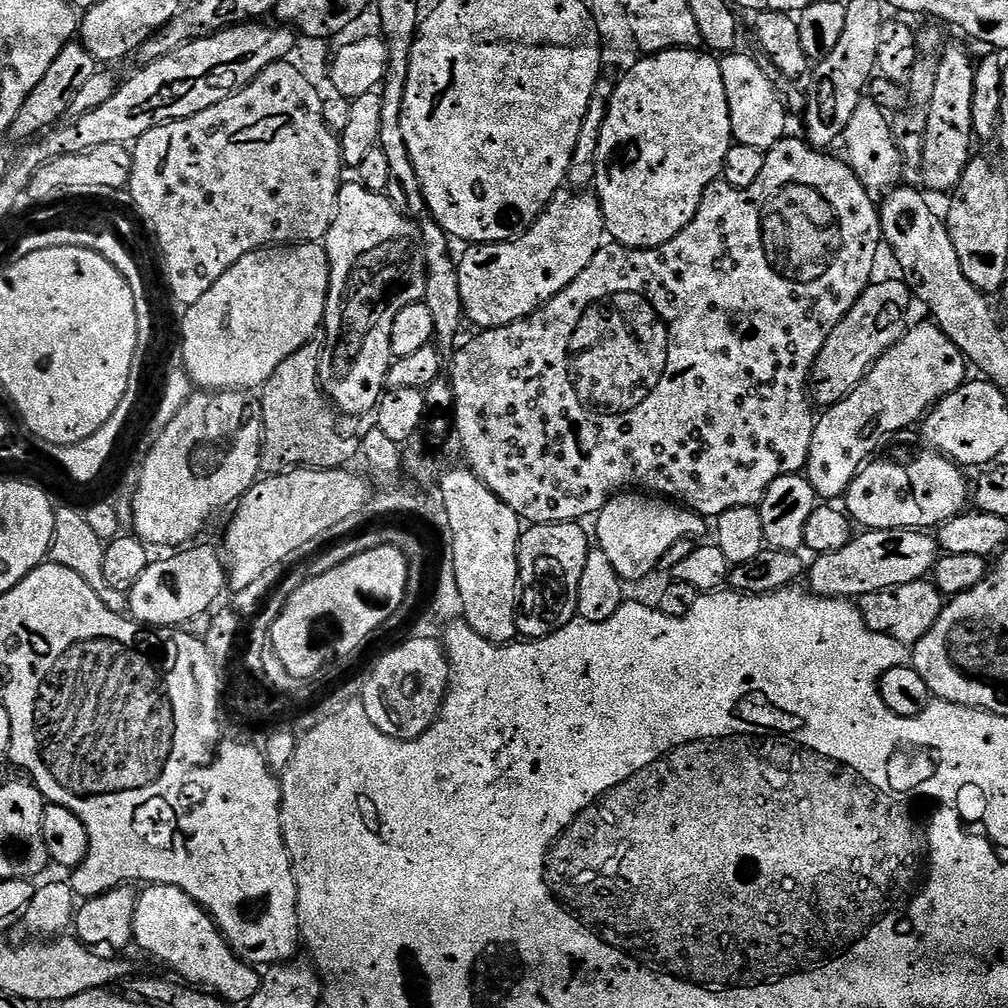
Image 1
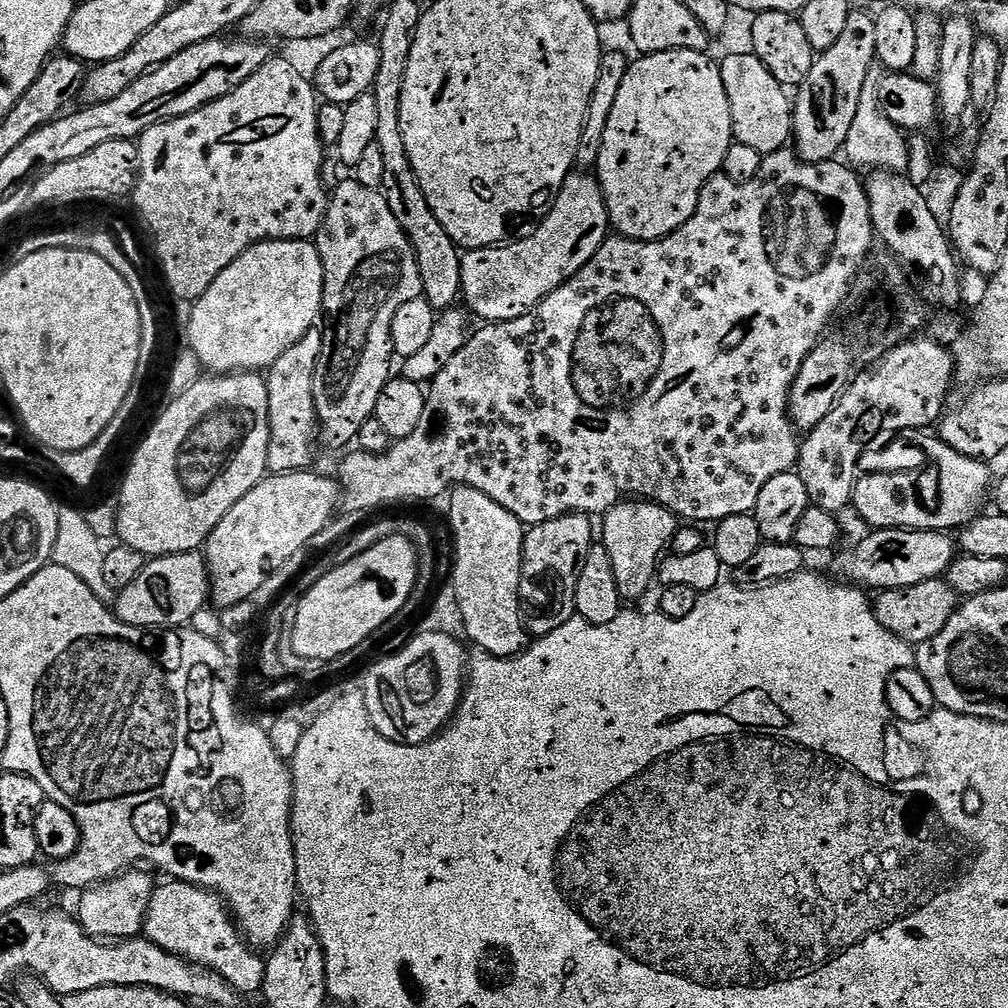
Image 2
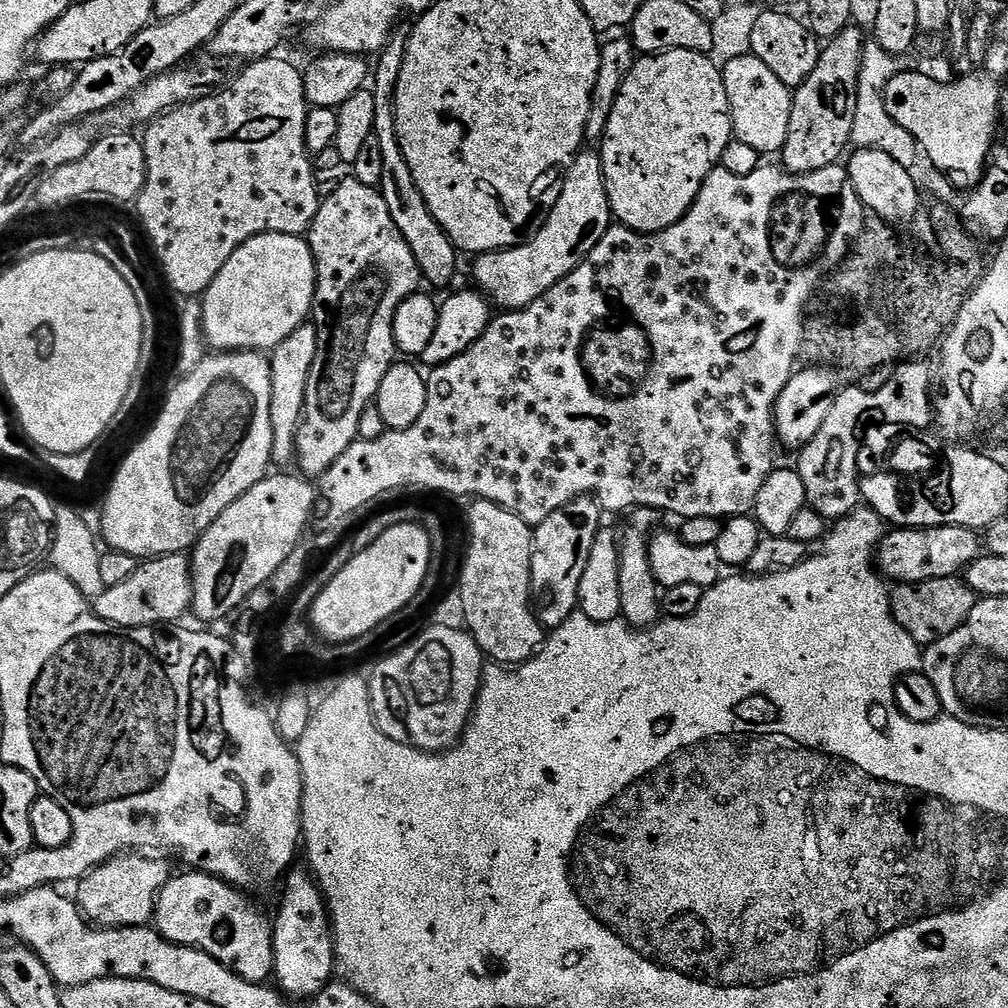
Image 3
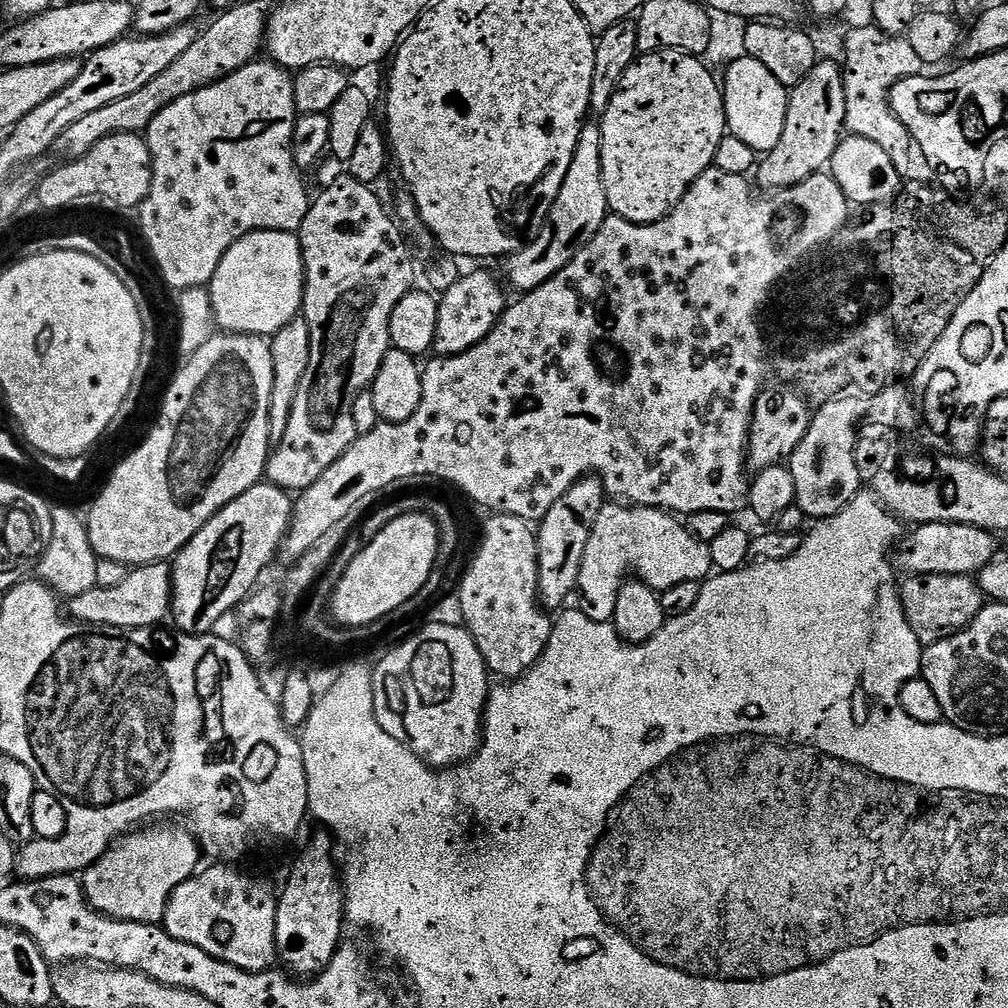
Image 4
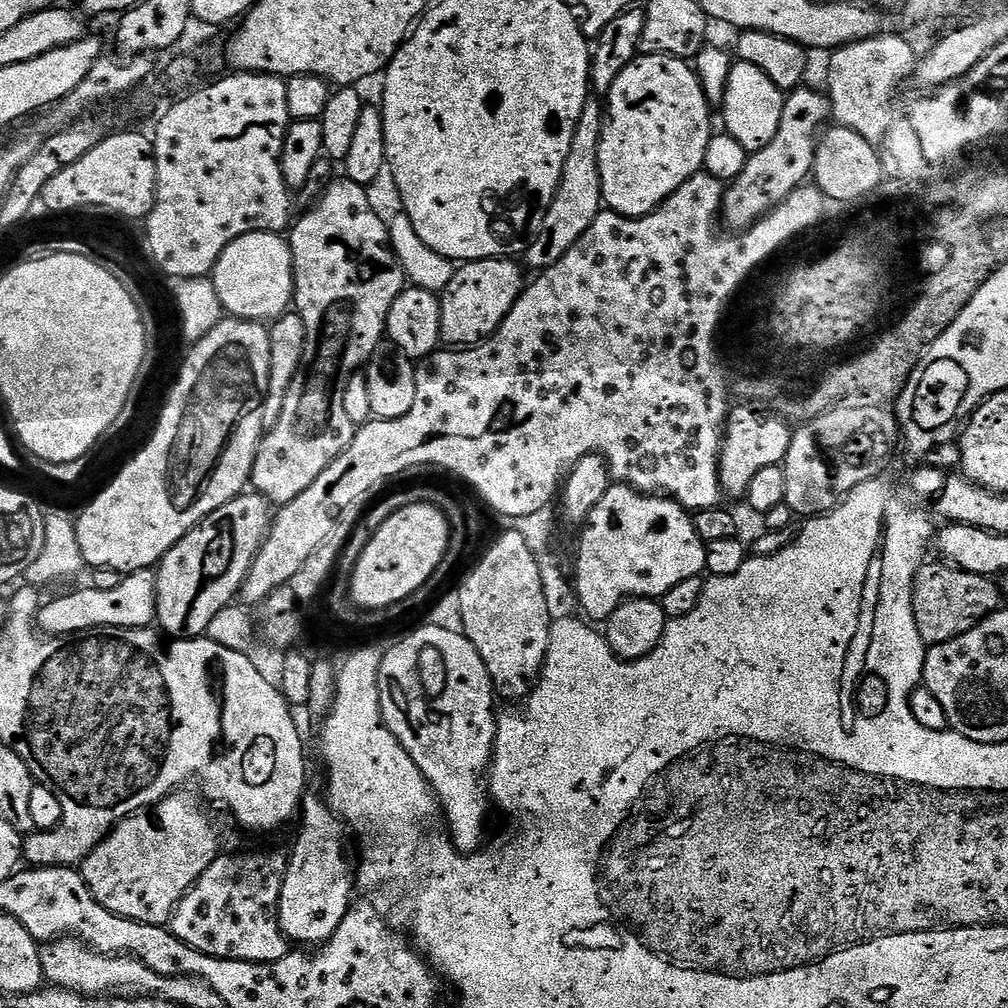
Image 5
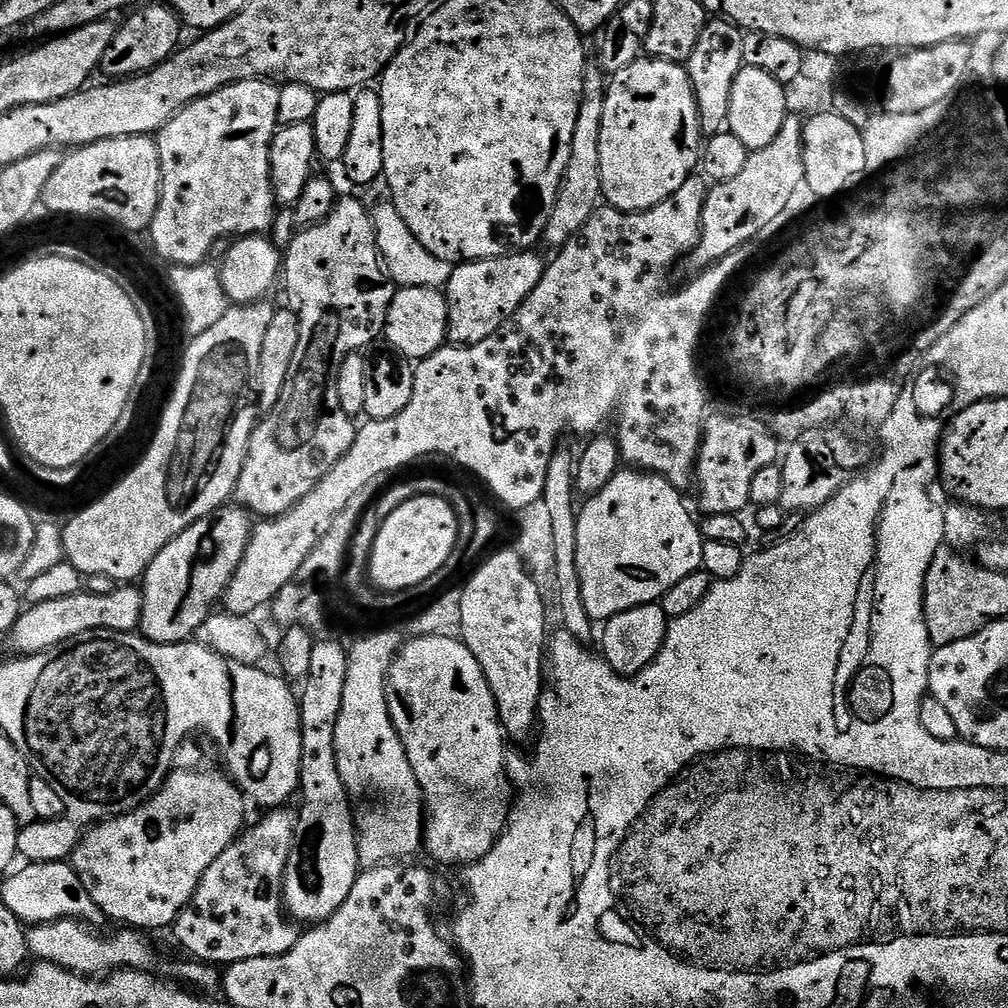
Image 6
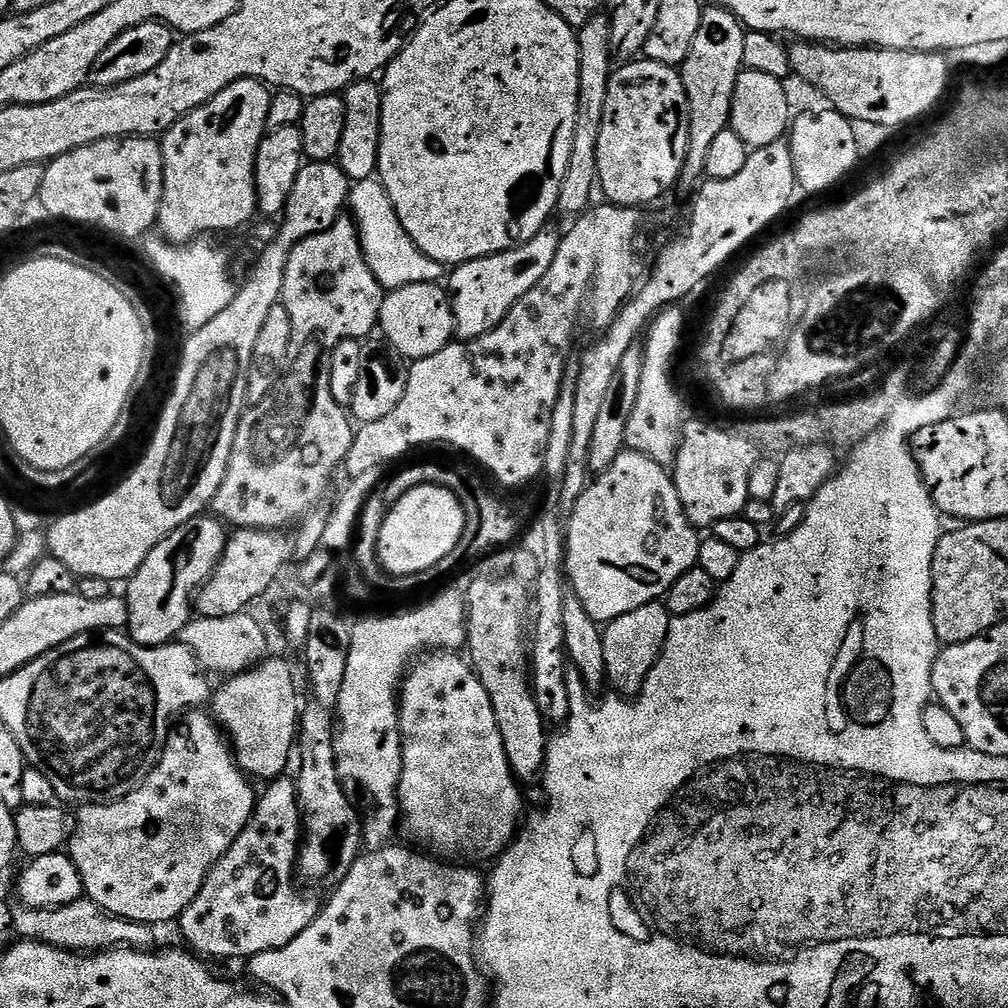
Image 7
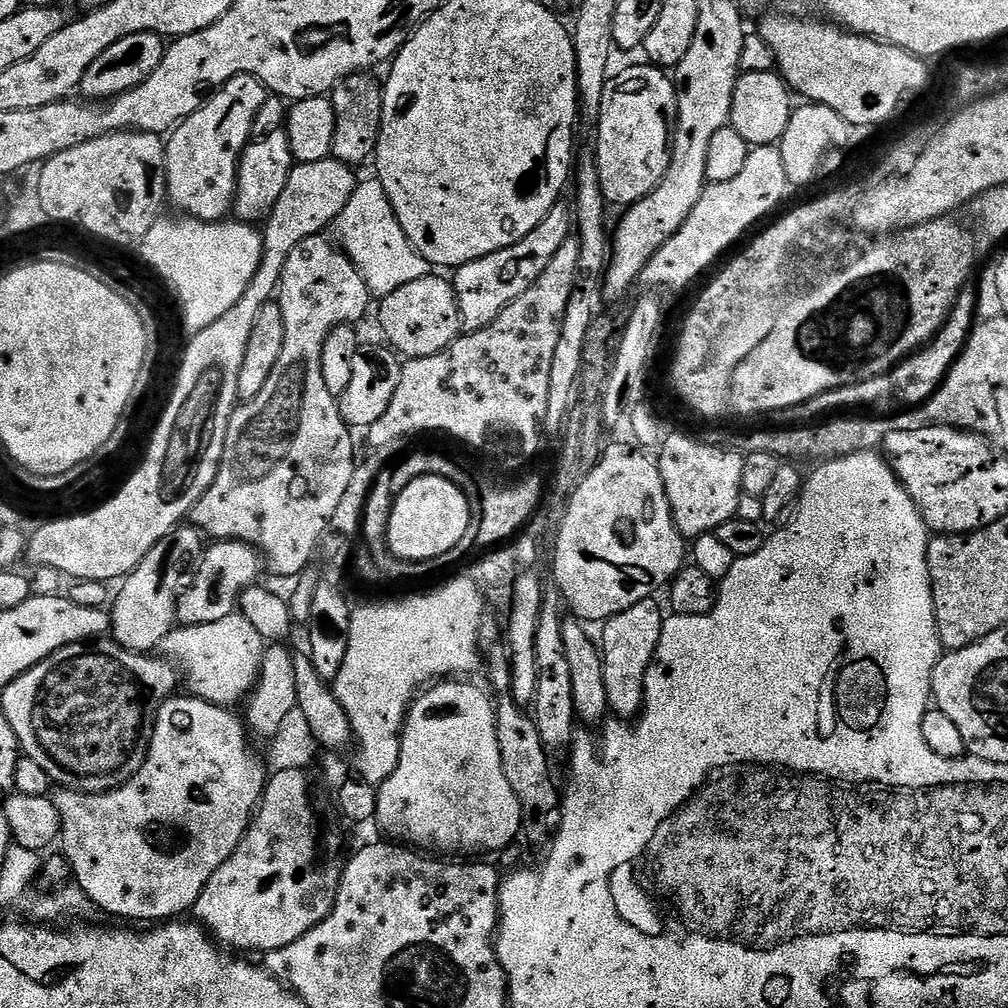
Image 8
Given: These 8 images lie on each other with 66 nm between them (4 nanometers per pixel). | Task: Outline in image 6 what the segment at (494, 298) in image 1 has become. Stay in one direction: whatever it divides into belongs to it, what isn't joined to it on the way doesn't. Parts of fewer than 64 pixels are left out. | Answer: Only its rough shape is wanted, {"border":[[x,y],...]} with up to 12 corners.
{"border":[[585,67],[570,162],[544,228],[563,248],[602,204],[608,85]]}

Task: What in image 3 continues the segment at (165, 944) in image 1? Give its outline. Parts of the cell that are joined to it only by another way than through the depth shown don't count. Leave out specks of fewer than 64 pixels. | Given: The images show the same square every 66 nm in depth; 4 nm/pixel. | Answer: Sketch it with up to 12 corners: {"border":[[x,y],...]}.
{"border":[[184,870],[154,927],[246,982],[274,976],[272,924],[225,880]]}

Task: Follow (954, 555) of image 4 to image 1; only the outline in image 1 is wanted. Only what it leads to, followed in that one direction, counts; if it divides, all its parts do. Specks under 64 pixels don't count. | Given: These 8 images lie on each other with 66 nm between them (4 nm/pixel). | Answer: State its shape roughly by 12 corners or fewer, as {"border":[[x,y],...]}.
{"border":[[915,528],[864,530],[816,556],[813,596],[852,600],[936,567],[938,540]]}

